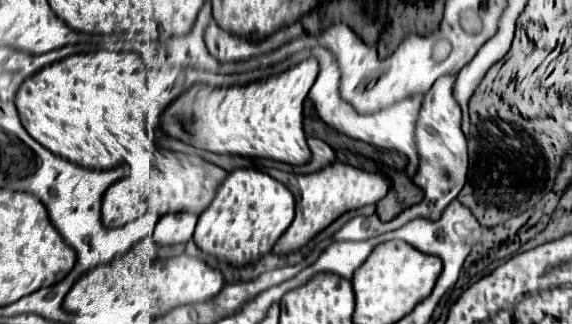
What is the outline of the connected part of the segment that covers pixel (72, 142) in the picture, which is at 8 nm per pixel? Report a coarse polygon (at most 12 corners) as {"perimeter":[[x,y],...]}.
{"perimeter":[[96,51],[22,83],[24,129],[80,167],[146,143],[140,55]]}

